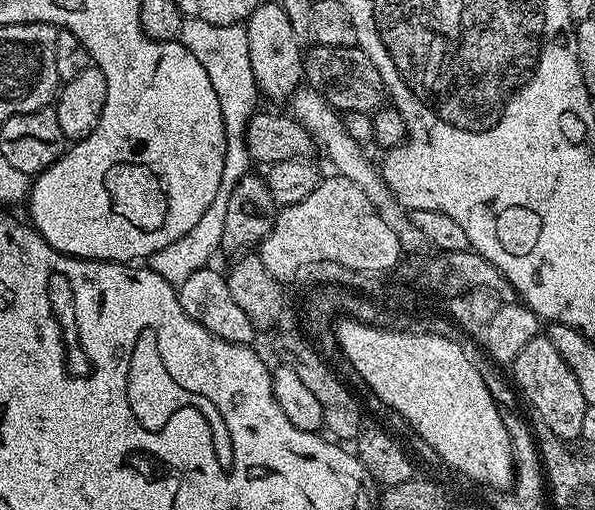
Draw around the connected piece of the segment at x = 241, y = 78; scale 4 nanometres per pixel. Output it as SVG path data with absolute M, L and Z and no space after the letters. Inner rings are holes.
M186 17L183 18L178 39L182 46L190 50L192 57L196 57L196 61L200 61L200 66L204 68L204 73L208 73L208 81L212 81L212 85L216 89L216 97L220 101L220 117L224 117L226 156L224 157L224 173L220 181L220 189L216 193L216 201L212 201L212 205L208 205L208 209L204 209L204 217L200 217L200 221L196 221L196 225L192 229L188 229L188 233L184 233L184 237L180 237L180 241L172 241L172 245L160 249L155 255L151 255L148 260L148 265L153 271L160 273L160 277L164 277L164 281L175 285L188 281L188 277L192 277L192 273L196 273L201 267L207 266L211 262L210 258L213 257L214 250L219 250L222 247L224 217L228 213L228 197L232 197L232 189L236 189L236 185L242 178L251 174L252 171L250 150L246 144L246 130L250 124L250 118L260 107L260 104L258 104L260 92L256 77L252 73L252 57L248 57L248 33L245 26L237 23L232 25L212 25L208 21Z

